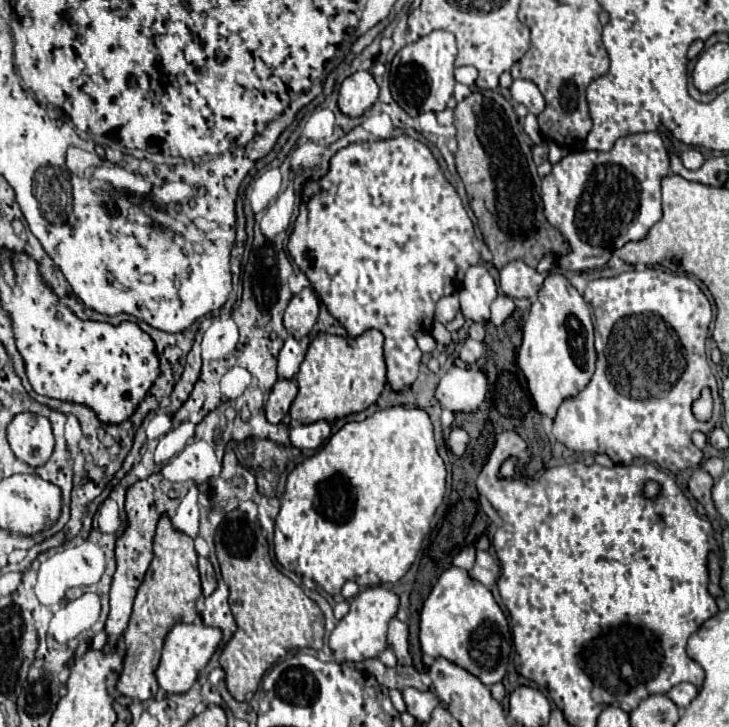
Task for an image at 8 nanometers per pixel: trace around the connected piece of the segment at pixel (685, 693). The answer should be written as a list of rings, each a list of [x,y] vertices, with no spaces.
[[[682,682],[682,684],[676,684],[670,692],[668,692],[668,698],[672,698],[672,702],[676,702],[678,708],[686,708],[694,696],[696,696],[696,686],[688,684],[688,682]]]

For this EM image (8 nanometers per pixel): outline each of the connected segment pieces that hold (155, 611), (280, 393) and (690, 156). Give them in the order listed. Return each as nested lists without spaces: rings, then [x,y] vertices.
[[[162,516],[156,528],[156,536],[154,536],[154,560],[146,572],[142,586],[138,588],[138,594],[134,600],[134,612],[124,632],[126,660],[124,660],[122,676],[116,684],[116,690],[122,696],[144,702],[156,694],[154,670],[160,662],[164,638],[172,630],[174,624],[196,620],[198,616],[196,600],[200,598],[200,594],[202,594],[202,586],[200,586],[200,576],[198,576],[194,540],[174,530],[170,524],[170,518]]]
[[[278,380],[264,406],[266,420],[272,424],[282,422],[282,418],[288,414],[292,400],[296,398],[296,392],[298,392],[298,386],[294,384],[294,380]]]
[[[686,150],[686,152],[682,152],[682,162],[684,162],[684,166],[688,168],[688,170],[698,170],[700,166],[702,166],[702,162],[704,162],[704,158],[702,158],[702,154],[698,152],[698,150]]]

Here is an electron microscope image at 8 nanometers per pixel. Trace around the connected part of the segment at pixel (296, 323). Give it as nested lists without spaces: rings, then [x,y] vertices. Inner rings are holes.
[[[310,286],[296,294],[284,312],[284,326],[288,334],[298,338],[308,336],[318,320],[318,306],[318,298]]]

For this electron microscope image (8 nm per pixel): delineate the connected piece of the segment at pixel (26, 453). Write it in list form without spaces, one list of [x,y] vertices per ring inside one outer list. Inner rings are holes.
[[[18,414],[8,426],[8,444],[18,460],[36,468],[48,462],[54,450],[52,426],[44,416]]]

